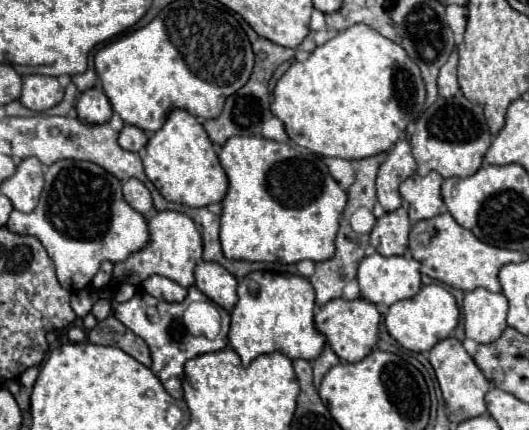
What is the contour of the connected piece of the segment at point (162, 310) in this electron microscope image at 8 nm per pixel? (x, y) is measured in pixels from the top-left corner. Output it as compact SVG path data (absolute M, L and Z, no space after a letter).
M139 290L131 300L123 302L123 304L117 304L115 306L115 316L129 328L133 330L137 336L141 336L149 350L151 350L151 370L153 374L163 382L165 390L173 396L173 398L183 398L183 366L187 360L199 356L199 354L205 354L205 352L217 352L217 350L223 350L227 346L227 330L229 330L229 312L219 308L221 312L221 332L215 340L207 340L203 336L191 336L183 322L181 322L181 316L183 316L183 310L185 310L185 302L165 302L165 300L157 300L153 296L149 296L147 292Z

